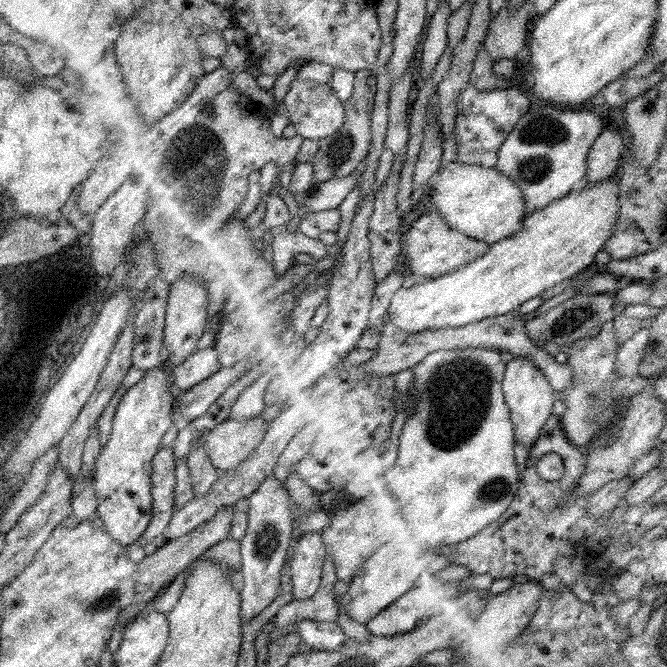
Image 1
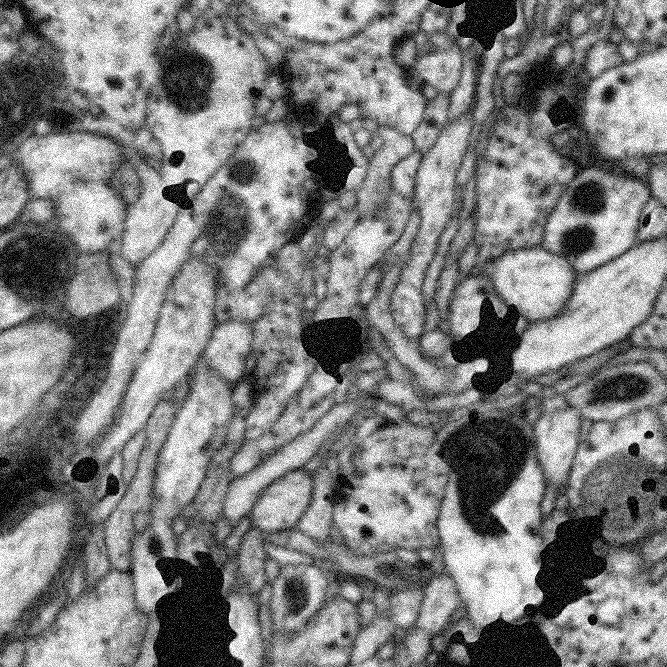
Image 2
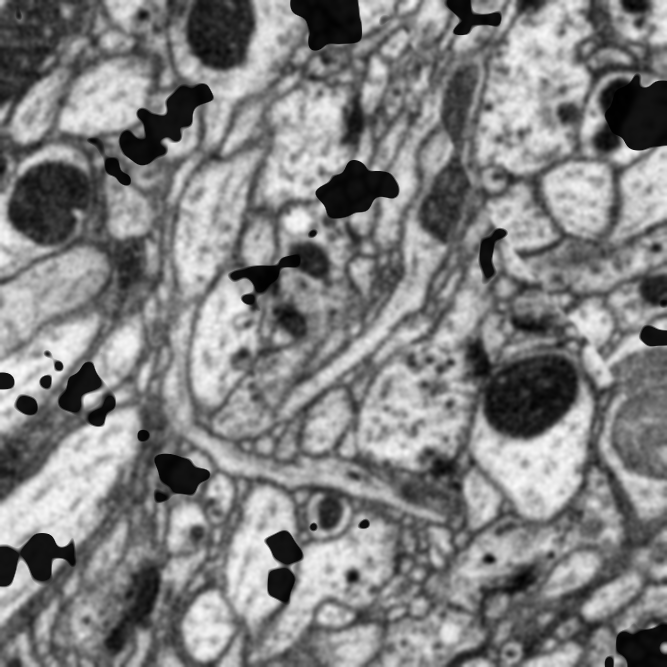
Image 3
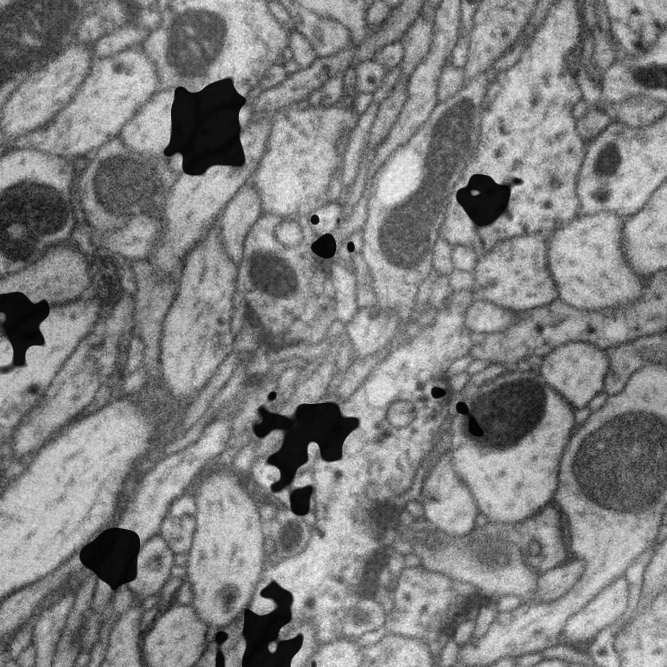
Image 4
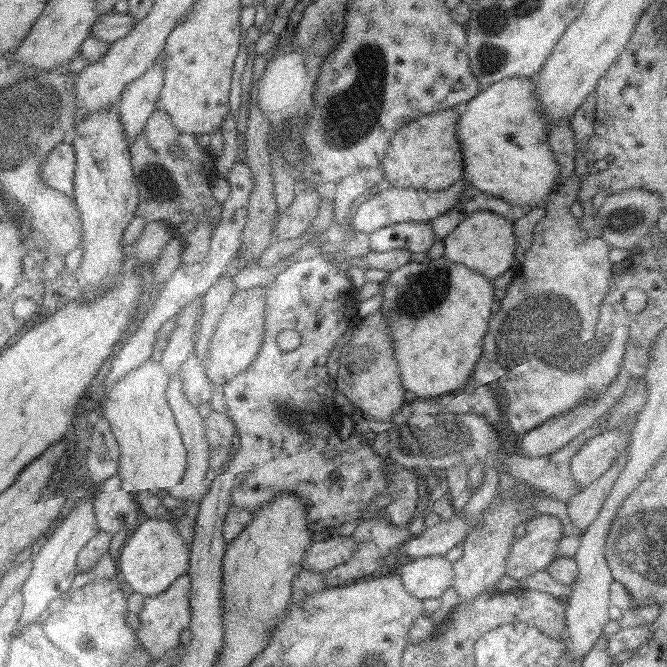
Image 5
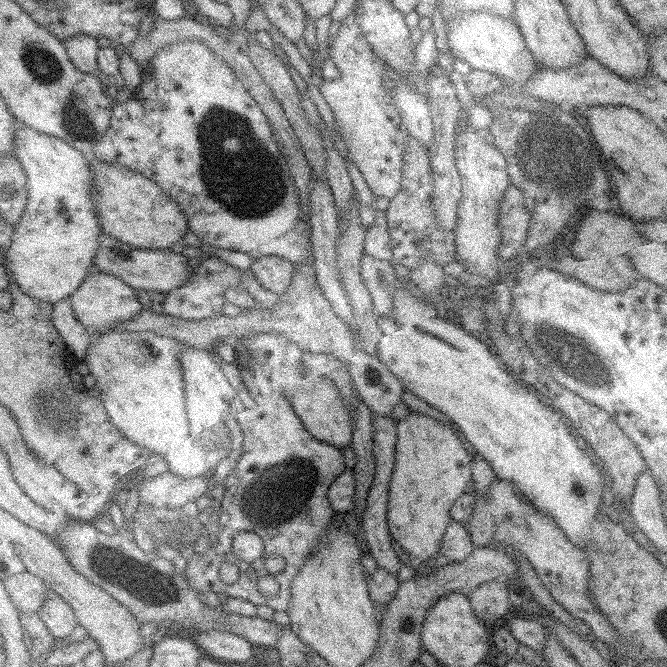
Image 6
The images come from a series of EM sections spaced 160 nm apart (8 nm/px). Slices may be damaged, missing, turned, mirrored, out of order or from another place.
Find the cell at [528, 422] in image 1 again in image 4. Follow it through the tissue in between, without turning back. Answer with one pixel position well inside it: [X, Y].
[576, 371]

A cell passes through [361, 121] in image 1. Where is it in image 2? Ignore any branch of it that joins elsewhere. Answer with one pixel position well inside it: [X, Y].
[378, 181]

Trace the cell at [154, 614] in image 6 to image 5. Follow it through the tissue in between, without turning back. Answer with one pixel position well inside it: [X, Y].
[325, 554]

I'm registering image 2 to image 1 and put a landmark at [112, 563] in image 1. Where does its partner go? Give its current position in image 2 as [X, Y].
[134, 623]

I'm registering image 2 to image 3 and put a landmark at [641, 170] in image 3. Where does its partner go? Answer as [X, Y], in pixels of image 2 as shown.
[621, 264]

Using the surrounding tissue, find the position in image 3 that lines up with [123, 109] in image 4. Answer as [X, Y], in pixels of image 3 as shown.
[152, 88]

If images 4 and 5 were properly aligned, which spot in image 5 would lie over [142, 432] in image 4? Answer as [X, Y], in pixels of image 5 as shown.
[55, 365]

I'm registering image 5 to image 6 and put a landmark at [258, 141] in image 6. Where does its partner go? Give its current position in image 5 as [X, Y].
[324, 76]

